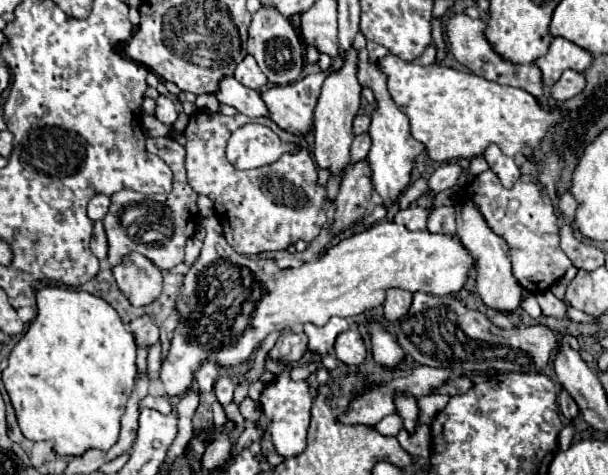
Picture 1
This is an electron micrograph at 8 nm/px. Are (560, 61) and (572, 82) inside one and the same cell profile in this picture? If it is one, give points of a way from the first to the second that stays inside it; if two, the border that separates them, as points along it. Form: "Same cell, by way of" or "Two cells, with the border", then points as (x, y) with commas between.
Two cells, with the border (548, 89), (552, 88), (558, 82), (558, 79), (560, 79), (564, 71), (574, 70), (578, 73), (585, 74)

